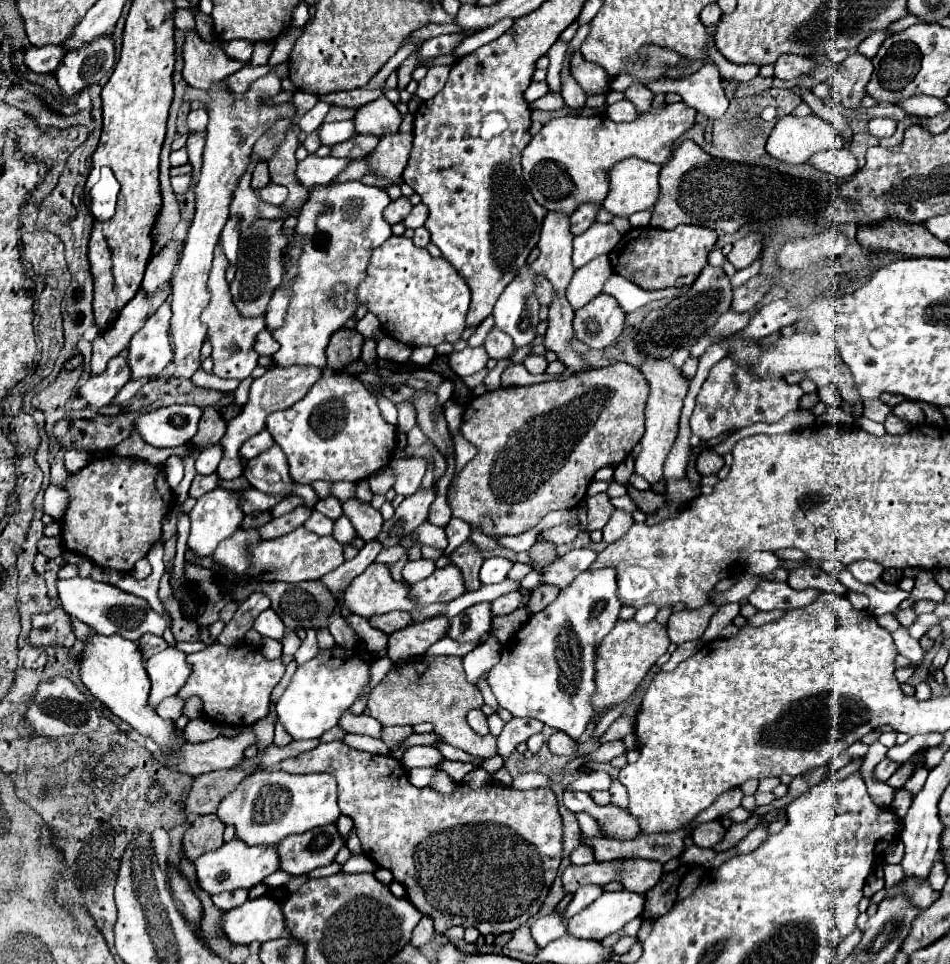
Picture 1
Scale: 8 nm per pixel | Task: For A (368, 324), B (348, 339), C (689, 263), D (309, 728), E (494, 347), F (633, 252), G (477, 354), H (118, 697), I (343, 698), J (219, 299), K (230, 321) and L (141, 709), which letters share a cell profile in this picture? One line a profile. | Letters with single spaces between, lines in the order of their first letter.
A
B
C F
D I
E
G
H L
J K

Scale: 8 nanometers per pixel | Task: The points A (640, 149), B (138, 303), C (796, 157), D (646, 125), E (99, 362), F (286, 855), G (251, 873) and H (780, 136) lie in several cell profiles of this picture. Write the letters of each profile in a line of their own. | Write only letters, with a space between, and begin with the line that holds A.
A D
B E
C H
F
G

